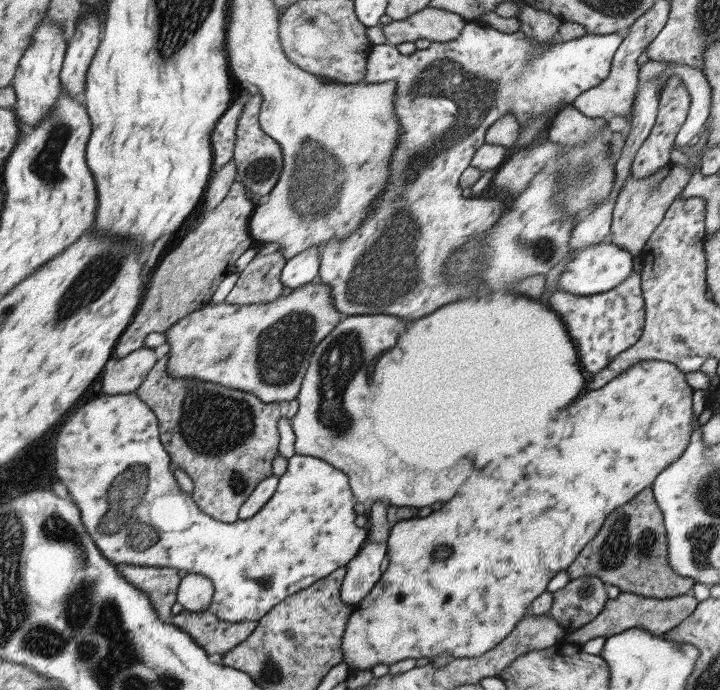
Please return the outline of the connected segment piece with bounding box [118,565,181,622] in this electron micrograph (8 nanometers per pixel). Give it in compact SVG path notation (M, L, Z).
M125 565L118 568L126 582L147 595L160 622L166 622L172 616L172 606L177 602L177 591L181 583L179 570L166 566Z

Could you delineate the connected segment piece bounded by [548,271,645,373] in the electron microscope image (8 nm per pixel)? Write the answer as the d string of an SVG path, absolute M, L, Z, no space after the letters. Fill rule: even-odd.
M632 271L628 278L608 292L592 296L576 296L556 290L548 298L549 306L560 316L578 350L583 370L598 373L614 357L638 342L645 326L645 304L642 297L641 273Z

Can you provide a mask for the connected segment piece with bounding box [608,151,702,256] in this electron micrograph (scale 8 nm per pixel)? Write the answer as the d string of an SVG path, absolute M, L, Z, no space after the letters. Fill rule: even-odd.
M698 151L690 156L690 166L688 164L668 164L654 174L650 174L648 178L634 178L630 174L629 178L623 184L621 192L616 197L612 222L611 234L608 242L616 243L633 255L640 255L640 252L646 244L646 240L650 238L650 234L655 231L655 228L664 218L666 210L670 204L676 200L676 196L681 194L688 182L692 179L692 170L700 170L700 154Z

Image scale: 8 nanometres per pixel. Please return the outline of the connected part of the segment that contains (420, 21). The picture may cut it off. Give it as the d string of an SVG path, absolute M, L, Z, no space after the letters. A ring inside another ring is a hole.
M426 7L404 20L393 20L383 25L382 32L386 37L385 43L394 47L402 42L416 42L420 38L427 38L432 43L450 42L459 37L468 21L461 14Z

